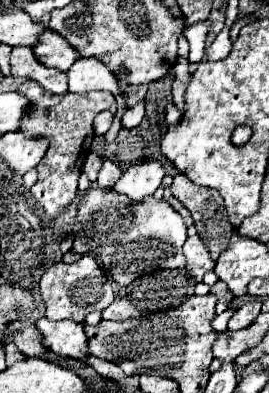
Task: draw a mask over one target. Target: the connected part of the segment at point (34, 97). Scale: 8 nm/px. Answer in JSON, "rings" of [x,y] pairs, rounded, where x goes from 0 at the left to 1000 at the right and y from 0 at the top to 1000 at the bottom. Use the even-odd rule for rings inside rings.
{"rings":[[[100,201],[93,211],[71,216],[63,226],[71,242],[100,242],[108,252],[108,288],[93,303],[78,303],[78,323],[63,328],[71,338],[123,349],[123,354],[175,354],[182,374],[152,415],[138,420],[145,455],[115,476],[123,506],[167,532],[167,542],[204,557],[227,547],[264,511],[286,496],[286,461],[301,445],[309,410],[323,399],[338,354],[346,354],[346,298],[368,282],[390,282],[420,267],[428,247],[405,232],[346,232],[323,237],[323,252],[279,237],[242,237],[242,242],[204,242],[160,226],[138,206]]]}

